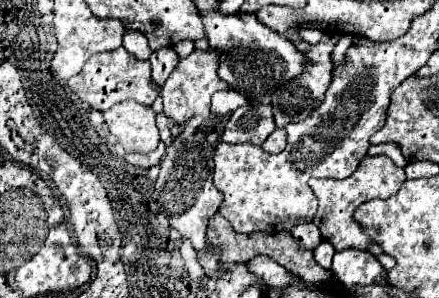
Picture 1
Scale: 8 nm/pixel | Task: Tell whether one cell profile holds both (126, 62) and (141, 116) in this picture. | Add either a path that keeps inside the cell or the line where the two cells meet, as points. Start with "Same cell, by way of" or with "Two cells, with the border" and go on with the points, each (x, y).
Two cells, with the border (106, 111), (108, 111), (114, 105), (127, 100), (134, 100), (142, 105), (151, 106)

